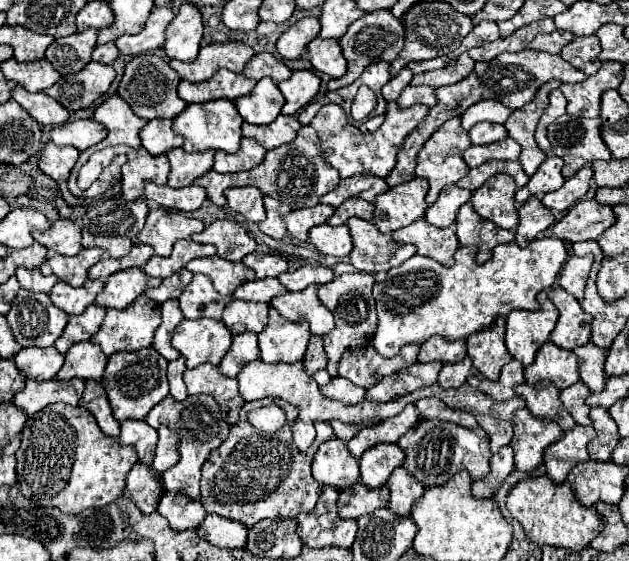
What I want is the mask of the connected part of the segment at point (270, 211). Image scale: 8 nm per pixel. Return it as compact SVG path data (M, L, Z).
M265 196L265 210L267 210L267 218L259 224L259 230L275 240L283 240L287 238L287 228L283 224L283 204L277 202L275 198Z

